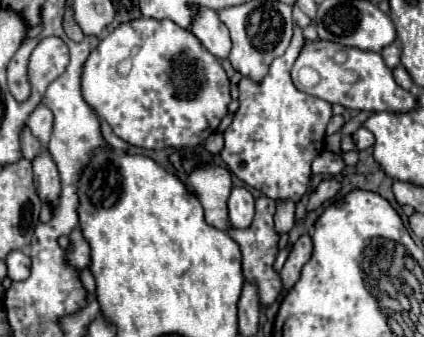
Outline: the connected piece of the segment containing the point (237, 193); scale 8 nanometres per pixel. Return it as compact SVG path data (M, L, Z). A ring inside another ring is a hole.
M233 187L229 195L229 221L233 227L245 229L255 215L255 197L245 187Z

